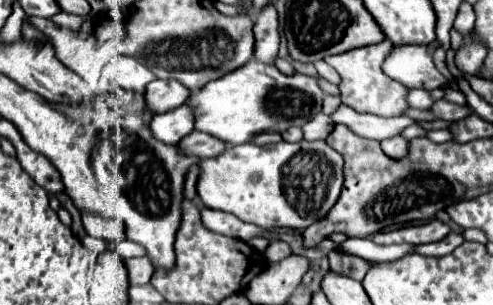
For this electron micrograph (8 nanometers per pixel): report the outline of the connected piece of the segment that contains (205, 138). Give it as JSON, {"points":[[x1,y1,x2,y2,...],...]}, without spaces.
{"points":[[192,131,188,137,184,137,184,141,180,141,180,149,186,155,196,155,196,157,206,159,206,157,220,155,226,149,226,143,208,133]]}

